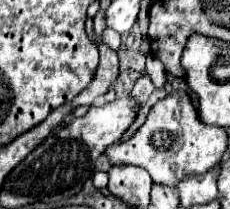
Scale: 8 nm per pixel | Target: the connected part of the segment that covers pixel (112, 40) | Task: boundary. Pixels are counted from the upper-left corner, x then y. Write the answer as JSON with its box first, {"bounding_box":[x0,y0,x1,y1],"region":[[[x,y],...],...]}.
{"bounding_box":[102,27,120,51],"region":[[[106,27],[104,33],[102,33],[102,43],[106,43],[110,49],[118,51],[118,47],[120,47],[120,33],[116,33],[110,27]]]}

